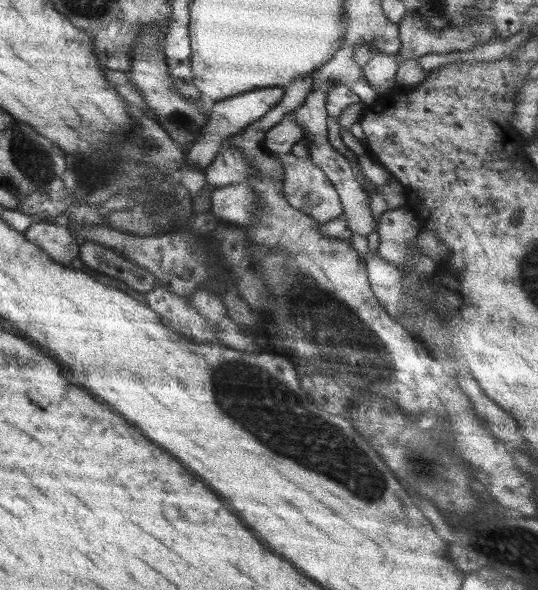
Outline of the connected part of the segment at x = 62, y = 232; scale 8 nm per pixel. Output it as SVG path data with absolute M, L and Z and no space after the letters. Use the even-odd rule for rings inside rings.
M44 220L30 225L22 233L61 265L68 266L72 259L79 256L81 242L67 226Z

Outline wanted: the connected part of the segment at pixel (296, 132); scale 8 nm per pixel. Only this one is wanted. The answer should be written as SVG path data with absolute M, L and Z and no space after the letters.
M292 112L284 114L282 120L278 121L273 128L265 134L265 150L273 154L288 154L292 146L302 138L302 128L298 122L292 120Z

